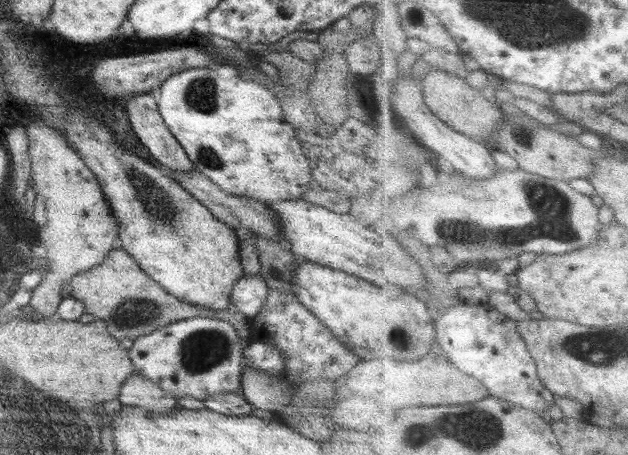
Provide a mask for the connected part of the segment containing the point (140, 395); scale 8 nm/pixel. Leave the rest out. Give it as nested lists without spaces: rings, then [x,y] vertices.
[[[137,369],[120,387],[118,400],[123,406],[140,407],[149,413],[157,414],[169,413],[179,407],[174,395],[143,377]]]

